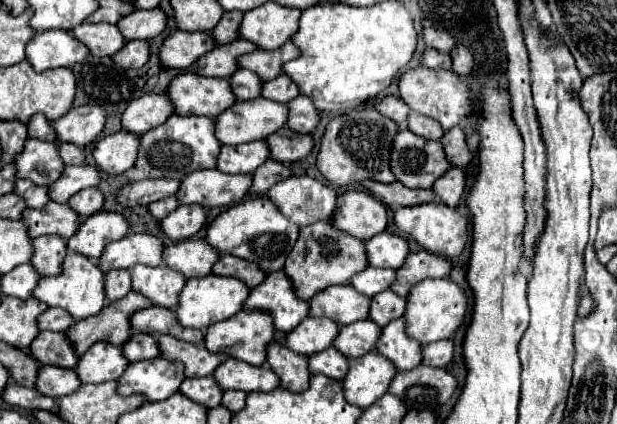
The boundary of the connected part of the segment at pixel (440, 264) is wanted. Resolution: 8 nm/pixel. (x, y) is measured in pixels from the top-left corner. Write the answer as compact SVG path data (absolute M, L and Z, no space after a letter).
M426 250L412 252L404 260L402 268L398 268L398 278L394 280L394 286L390 286L390 290L404 298L414 284L426 278L446 278L450 270L452 270L452 262L442 256L430 254Z

